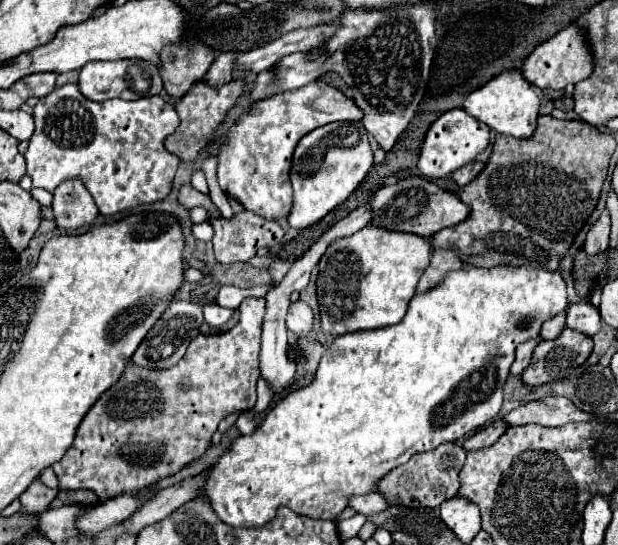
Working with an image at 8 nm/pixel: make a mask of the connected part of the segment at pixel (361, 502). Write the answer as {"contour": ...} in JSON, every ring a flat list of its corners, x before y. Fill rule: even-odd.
{"contour":[[366,494,366,496,354,496,350,500,350,506,364,514,364,516,372,516,372,514,380,514,384,510,390,508,390,504,386,502,386,498,382,498,380,494]]}

